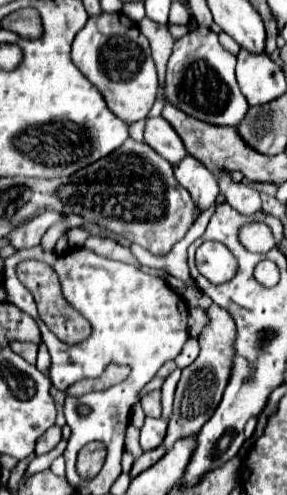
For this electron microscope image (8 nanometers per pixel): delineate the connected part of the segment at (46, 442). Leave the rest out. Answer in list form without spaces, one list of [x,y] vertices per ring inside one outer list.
[[[55,424],[55,426],[51,426],[51,428],[39,438],[39,442],[37,442],[37,446],[35,446],[35,454],[47,454],[47,452],[51,452],[59,442],[61,442],[61,428]]]

